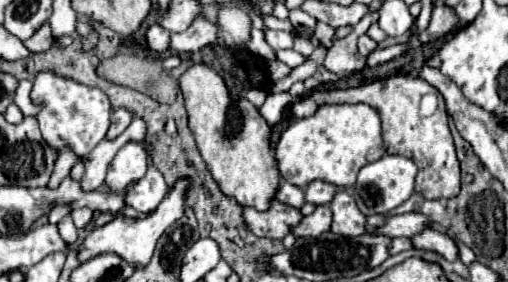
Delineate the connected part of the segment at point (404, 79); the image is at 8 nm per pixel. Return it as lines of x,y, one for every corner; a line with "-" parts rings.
398,72
384,80
374,80
372,84
362,84
362,86
348,89
334,89
334,94
308,94
290,106
290,116
292,118
312,116
320,104
364,102
372,106
382,120
382,138
384,138
386,152
406,156
418,166
416,192
428,200
454,198
460,192
460,166
456,160
456,150
454,150
452,134
448,128
446,108
438,108
430,118
418,116
418,102
428,92
438,92
438,90
432,84
424,82
424,78
420,76

